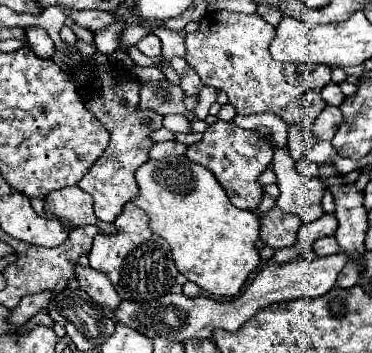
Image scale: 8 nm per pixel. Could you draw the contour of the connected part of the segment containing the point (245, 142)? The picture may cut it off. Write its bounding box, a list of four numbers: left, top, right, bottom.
[187,121,273,211]

